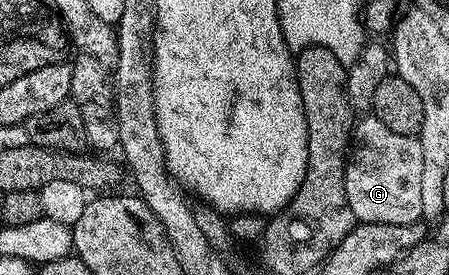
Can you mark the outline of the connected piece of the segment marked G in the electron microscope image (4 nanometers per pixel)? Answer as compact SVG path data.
M367 114L362 117L363 120L354 125L353 143L349 148L347 157L347 169L345 170L345 198L349 198L349 210L353 210L356 221L364 224L376 224L377 222L385 222L386 224L418 224L423 215L423 207L421 206L421 142L418 136L406 136L405 134L397 134L393 130L389 130L389 126L385 126L385 122L381 122L375 115Z

